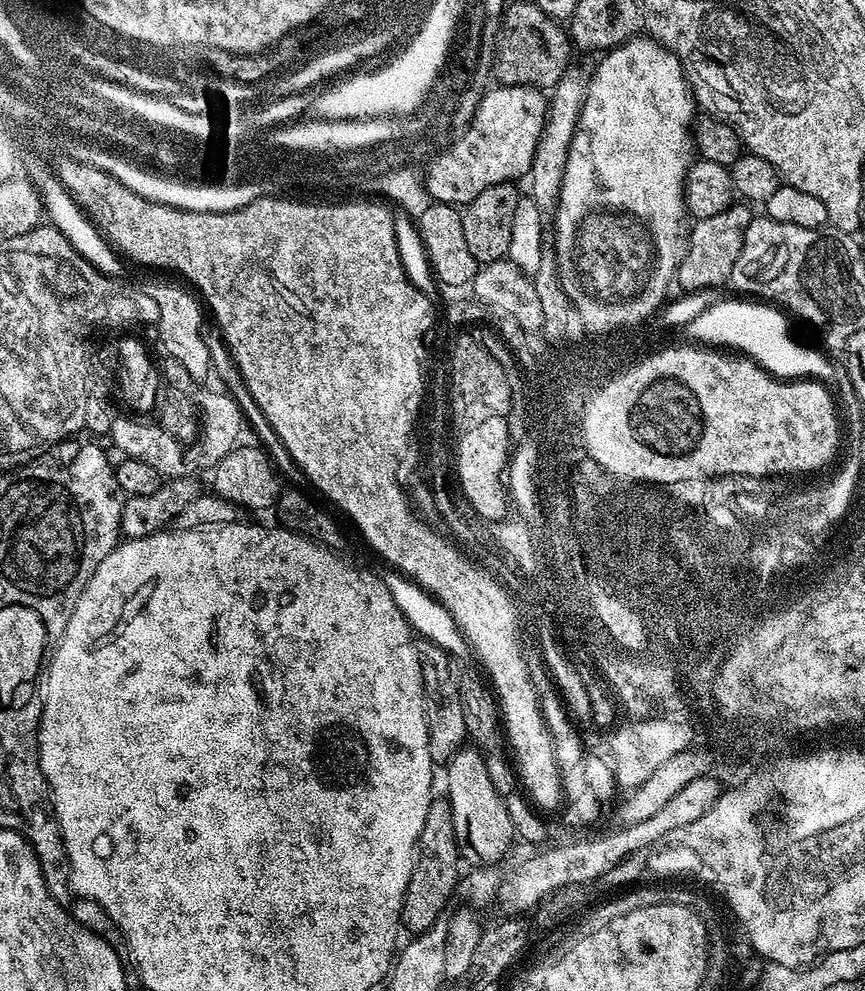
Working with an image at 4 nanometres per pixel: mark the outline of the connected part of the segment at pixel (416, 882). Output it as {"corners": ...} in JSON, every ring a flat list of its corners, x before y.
{"corners":[[433,799,428,807,426,822,422,822,422,834,416,843,414,867,404,895,402,924,405,929,409,928,409,933,419,934,428,931,436,920,445,915,444,907,447,906,452,891,458,888,462,880,460,864,462,865,462,853,456,844,452,807,448,805,447,799]]}

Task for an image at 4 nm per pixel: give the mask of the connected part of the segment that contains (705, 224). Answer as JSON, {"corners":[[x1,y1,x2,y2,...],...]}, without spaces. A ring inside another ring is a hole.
{"corners":[[736,202,731,208,722,210,722,214,714,214,714,218,702,218,691,225,686,236,684,257,676,271,675,283,684,287,685,293,700,292,704,289,719,289,727,285,732,278,734,262,738,262,738,254,742,254,744,235,754,219,754,212,747,203]]}

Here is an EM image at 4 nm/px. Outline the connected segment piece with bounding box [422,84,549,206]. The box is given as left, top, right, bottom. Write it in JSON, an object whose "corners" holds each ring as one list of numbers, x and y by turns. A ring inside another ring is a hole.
{"corners":[[535,86,489,87,485,103,471,113,474,126,464,144,456,144,452,151,442,153,433,164,427,165,422,183,429,197,438,204,467,206,482,190,490,190,490,186,511,184,519,181,519,176,527,177,544,136,544,125,548,123,548,101,549,97]]}

